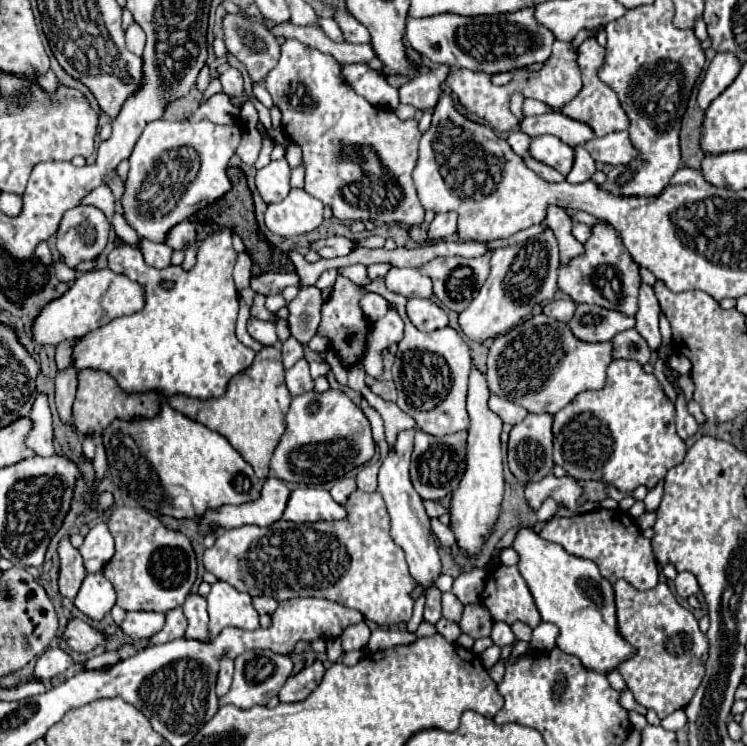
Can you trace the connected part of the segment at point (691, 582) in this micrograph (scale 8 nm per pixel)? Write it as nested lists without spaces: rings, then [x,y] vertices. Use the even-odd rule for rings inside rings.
[[[680,572],[674,580],[676,584],[676,592],[682,596],[682,598],[688,598],[688,596],[694,596],[700,592],[700,586],[698,586],[698,580],[694,574],[690,572]]]

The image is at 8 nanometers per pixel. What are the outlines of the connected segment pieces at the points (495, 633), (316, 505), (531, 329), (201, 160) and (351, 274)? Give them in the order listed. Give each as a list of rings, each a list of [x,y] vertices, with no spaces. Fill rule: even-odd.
[[[494,622],[494,628],[492,628],[492,640],[496,646],[510,646],[516,642],[516,636],[512,634],[512,628],[510,624],[506,622]]]
[[[302,485],[290,492],[284,520],[292,522],[318,522],[318,520],[342,520],[344,508],[336,504],[330,492],[321,485]]]
[[[536,314],[530,320],[514,326],[510,332],[496,336],[490,352],[488,352],[488,386],[490,392],[508,398],[510,402],[516,402],[524,406],[528,412],[548,412],[556,414],[560,408],[564,408],[576,394],[584,390],[600,390],[606,382],[606,366],[612,362],[612,344],[610,342],[598,342],[588,344],[574,338],[574,334],[568,330],[564,322],[556,322],[544,314]]]
[[[156,120],[150,122],[142,136],[138,138],[132,156],[128,158],[130,162],[130,172],[128,172],[128,182],[126,190],[122,196],[122,206],[124,206],[124,218],[126,222],[138,232],[138,236],[148,238],[152,242],[162,242],[164,234],[176,224],[186,220],[190,214],[196,210],[208,206],[210,202],[218,200],[230,190],[230,180],[226,176],[228,160],[238,148],[242,136],[242,124],[234,122],[230,126],[218,126],[208,120],[200,122],[168,122],[168,120]]]
[[[350,266],[350,268],[340,268],[338,272],[340,272],[340,274],[344,274],[346,278],[350,278],[352,282],[360,284],[360,286],[370,284],[370,278],[368,278],[368,270],[366,270],[366,266]]]

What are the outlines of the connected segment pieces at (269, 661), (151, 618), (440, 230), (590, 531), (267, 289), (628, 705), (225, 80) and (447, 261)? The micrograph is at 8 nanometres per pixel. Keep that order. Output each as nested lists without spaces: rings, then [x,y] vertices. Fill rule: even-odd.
[[[270,650],[244,652],[234,660],[234,664],[236,664],[234,682],[232,682],[230,692],[224,698],[220,698],[220,706],[234,704],[234,706],[240,706],[240,708],[252,708],[256,704],[268,704],[270,698],[278,696],[280,688],[290,678],[292,668],[294,668],[290,656],[282,656],[282,654],[276,654],[276,652],[270,652]]]
[[[128,612],[126,620],[122,622],[122,630],[130,634],[134,640],[148,640],[152,634],[160,632],[164,628],[166,614],[162,612]]]
[[[456,212],[436,214],[436,218],[432,220],[432,224],[428,228],[430,240],[442,240],[442,238],[452,236],[456,232],[456,224],[458,224],[458,214]]]
[[[596,508],[594,512],[578,514],[574,518],[556,518],[544,526],[540,536],[564,546],[568,554],[592,560],[610,584],[620,578],[636,590],[650,590],[658,584],[658,564],[654,560],[650,540],[642,536],[636,520],[628,512]]]
[[[290,272],[290,274],[260,274],[260,276],[252,276],[250,278],[250,288],[258,294],[280,294],[286,286],[300,286],[300,276],[298,272]]]
[[[628,688],[620,692],[620,704],[622,704],[626,710],[636,710],[636,712],[640,712],[640,714],[646,714],[646,708],[640,706],[640,704],[636,704],[636,700],[634,700],[634,696],[632,696],[632,692],[630,692]]]
[[[228,68],[226,72],[222,72],[220,74],[220,82],[222,82],[224,92],[230,98],[242,96],[242,92],[244,92],[244,80],[242,80],[242,74],[236,68]]]
[[[488,254],[480,258],[446,256],[434,258],[420,268],[434,282],[434,294],[444,308],[462,312],[488,278]]]

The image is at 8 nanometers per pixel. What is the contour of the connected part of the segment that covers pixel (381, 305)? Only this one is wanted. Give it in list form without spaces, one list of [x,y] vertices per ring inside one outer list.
[[[366,294],[360,300],[360,306],[362,306],[364,314],[368,314],[370,322],[376,322],[378,318],[382,318],[390,310],[390,302],[386,298],[382,298],[380,294]]]

